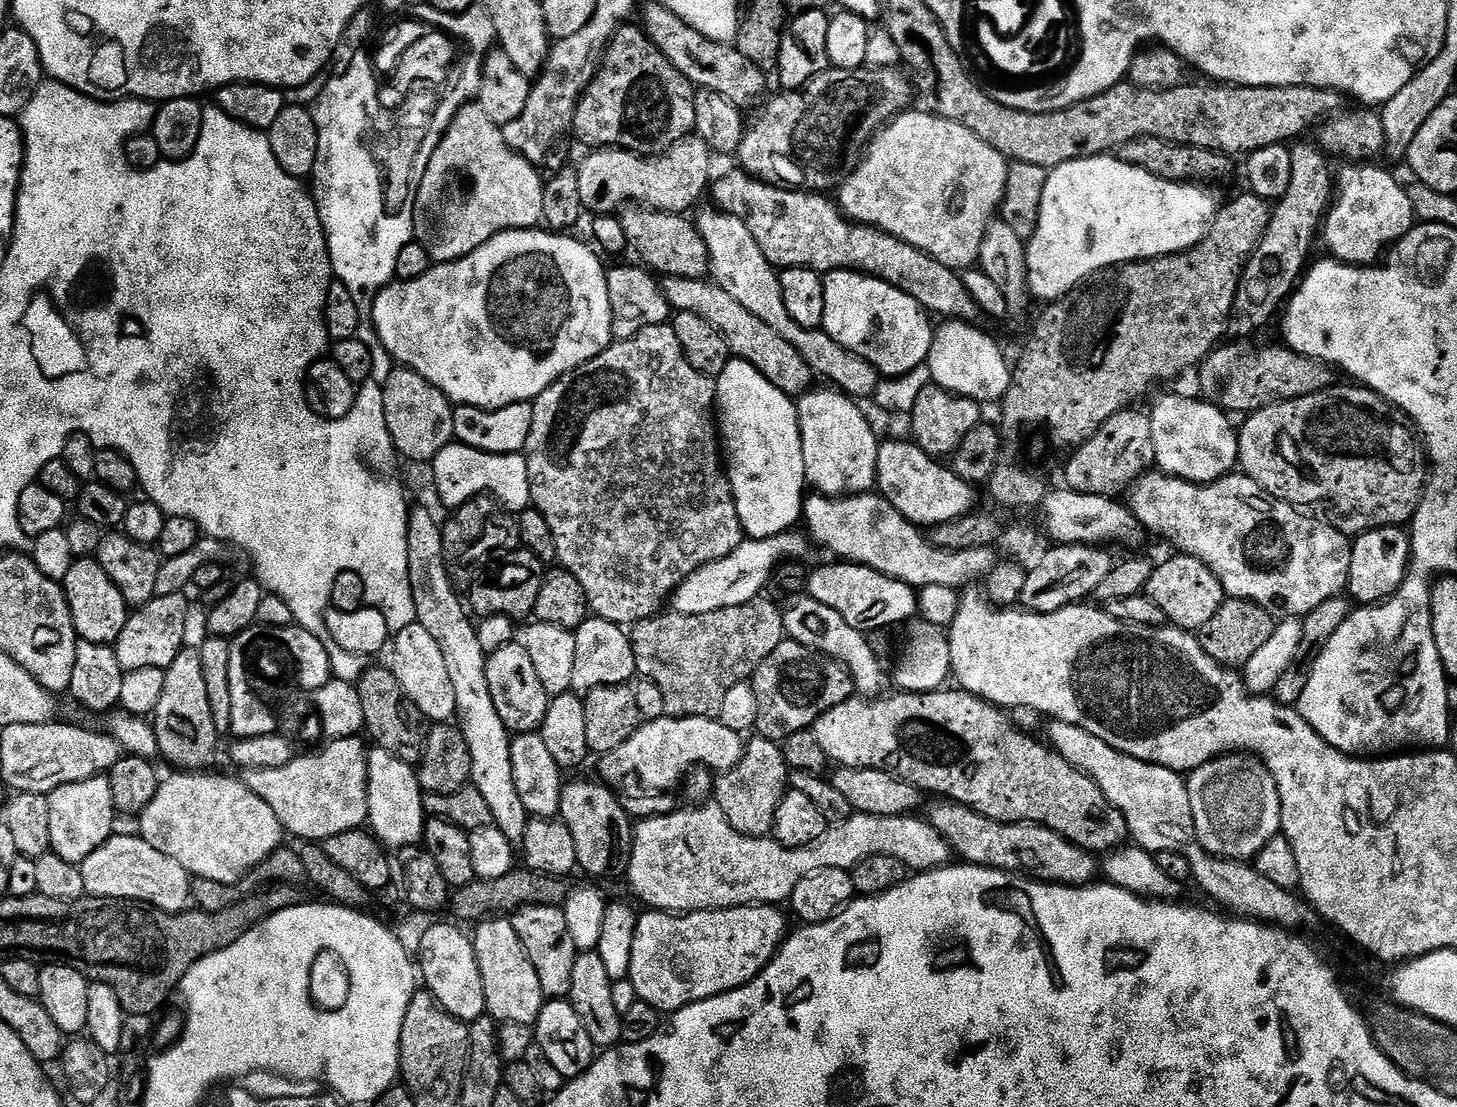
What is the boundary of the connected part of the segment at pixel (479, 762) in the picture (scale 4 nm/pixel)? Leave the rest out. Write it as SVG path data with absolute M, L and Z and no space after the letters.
M413 507L409 511L406 546L416 623L426 626L438 646L442 646L442 659L446 661L450 683L454 685L454 720L462 738L466 738L466 746L472 759L471 787L476 788L482 798L486 798L496 828L502 830L506 838L510 838L513 846L519 845L524 839L530 817L514 786L514 766L510 762L512 736L494 706L494 697L491 696L490 686L486 682L488 653L482 648L477 625L465 601L463 604L456 597L457 589L448 577L448 567L444 561L444 530L441 521L436 521L436 516L430 509Z

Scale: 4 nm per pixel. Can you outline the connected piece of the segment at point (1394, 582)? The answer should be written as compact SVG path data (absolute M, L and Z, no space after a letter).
M1403 527L1372 528L1352 540L1347 595L1357 605L1380 604L1402 586L1412 559L1412 541Z

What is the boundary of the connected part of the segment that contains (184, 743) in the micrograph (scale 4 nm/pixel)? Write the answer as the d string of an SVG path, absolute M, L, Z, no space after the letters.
M186 646L166 670L166 686L154 713L154 727L160 756L173 764L173 769L196 774L208 770L216 760L216 747L222 740L210 714L210 697L206 694L206 677L202 675L202 658L196 646Z

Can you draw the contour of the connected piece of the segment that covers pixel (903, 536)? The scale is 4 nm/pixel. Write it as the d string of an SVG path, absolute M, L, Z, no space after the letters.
M875 491L835 498L809 495L804 501L802 524L807 535L815 543L817 540L822 547L829 548L836 555L833 557L873 568L917 590L926 586L950 586L960 590L973 582L983 581L998 563L992 548L951 552L934 546L917 525L909 522L885 496Z

